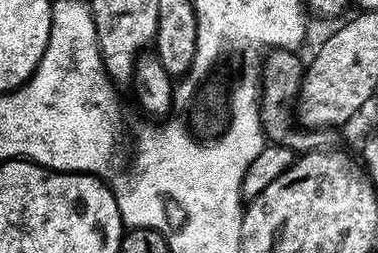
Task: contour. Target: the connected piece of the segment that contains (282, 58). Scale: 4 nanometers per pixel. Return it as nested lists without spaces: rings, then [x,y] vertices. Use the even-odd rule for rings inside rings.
[[[271,50],[264,55],[265,78],[263,74],[263,93],[260,95],[261,125],[265,128],[265,137],[270,143],[286,146],[295,152],[324,150],[334,145],[328,129],[306,130],[295,127],[295,107],[301,91],[301,81],[305,79],[306,63],[301,62],[300,53],[291,50]]]

